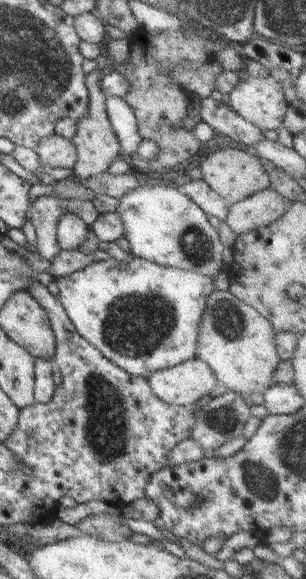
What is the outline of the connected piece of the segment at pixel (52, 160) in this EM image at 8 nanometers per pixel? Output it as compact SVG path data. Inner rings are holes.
M56 133L48 138L43 138L34 152L42 166L73 169L77 162L75 146L71 144L71 141L65 140Z

